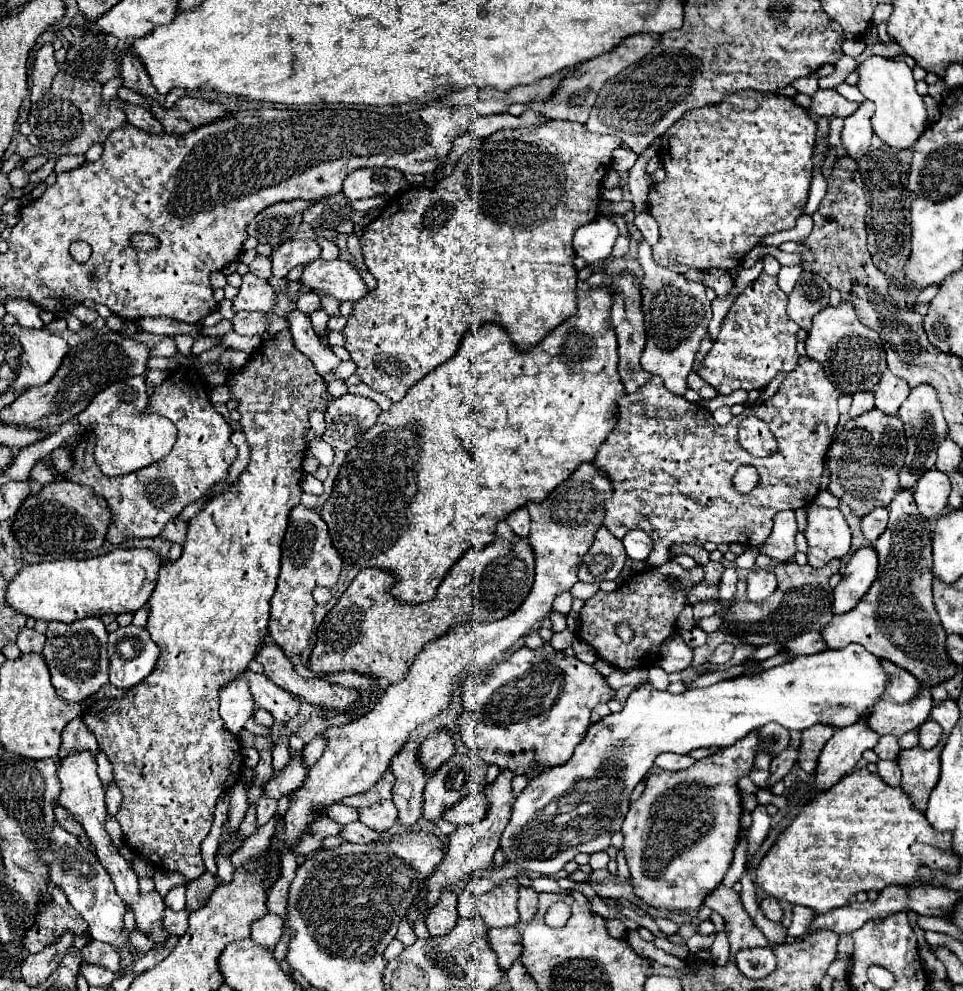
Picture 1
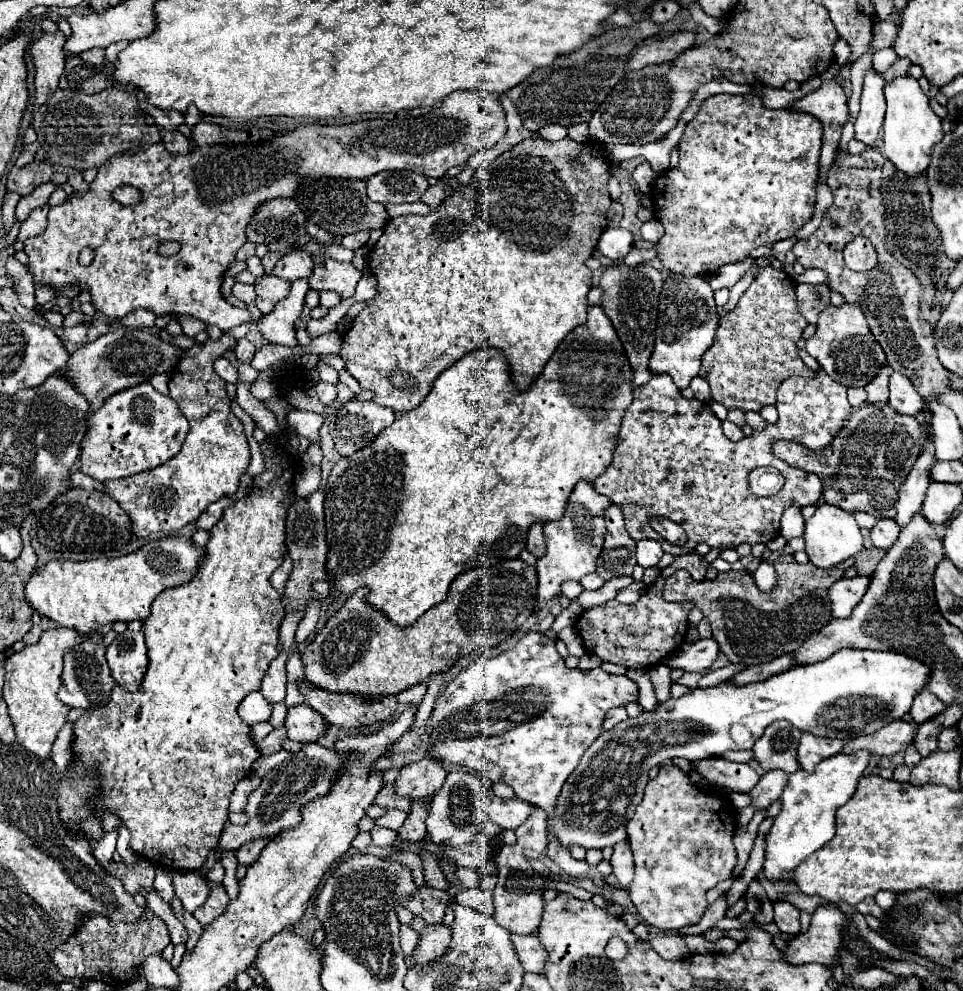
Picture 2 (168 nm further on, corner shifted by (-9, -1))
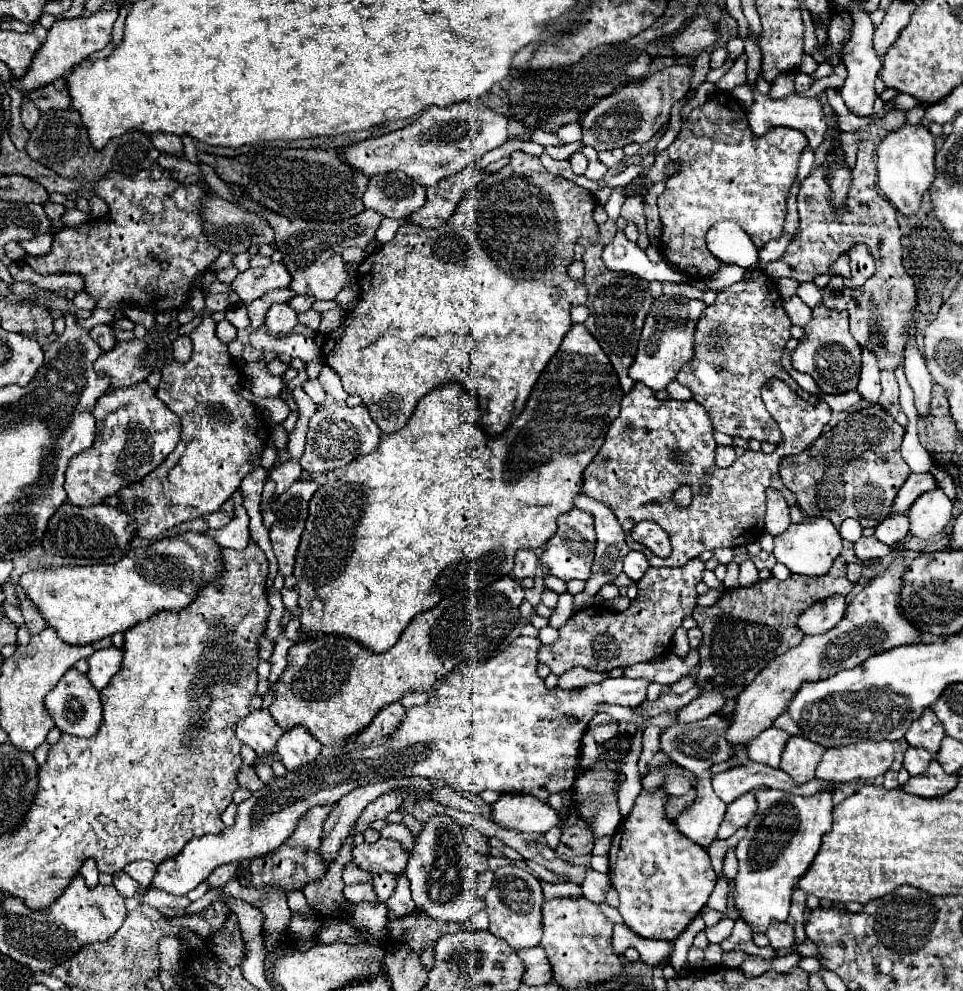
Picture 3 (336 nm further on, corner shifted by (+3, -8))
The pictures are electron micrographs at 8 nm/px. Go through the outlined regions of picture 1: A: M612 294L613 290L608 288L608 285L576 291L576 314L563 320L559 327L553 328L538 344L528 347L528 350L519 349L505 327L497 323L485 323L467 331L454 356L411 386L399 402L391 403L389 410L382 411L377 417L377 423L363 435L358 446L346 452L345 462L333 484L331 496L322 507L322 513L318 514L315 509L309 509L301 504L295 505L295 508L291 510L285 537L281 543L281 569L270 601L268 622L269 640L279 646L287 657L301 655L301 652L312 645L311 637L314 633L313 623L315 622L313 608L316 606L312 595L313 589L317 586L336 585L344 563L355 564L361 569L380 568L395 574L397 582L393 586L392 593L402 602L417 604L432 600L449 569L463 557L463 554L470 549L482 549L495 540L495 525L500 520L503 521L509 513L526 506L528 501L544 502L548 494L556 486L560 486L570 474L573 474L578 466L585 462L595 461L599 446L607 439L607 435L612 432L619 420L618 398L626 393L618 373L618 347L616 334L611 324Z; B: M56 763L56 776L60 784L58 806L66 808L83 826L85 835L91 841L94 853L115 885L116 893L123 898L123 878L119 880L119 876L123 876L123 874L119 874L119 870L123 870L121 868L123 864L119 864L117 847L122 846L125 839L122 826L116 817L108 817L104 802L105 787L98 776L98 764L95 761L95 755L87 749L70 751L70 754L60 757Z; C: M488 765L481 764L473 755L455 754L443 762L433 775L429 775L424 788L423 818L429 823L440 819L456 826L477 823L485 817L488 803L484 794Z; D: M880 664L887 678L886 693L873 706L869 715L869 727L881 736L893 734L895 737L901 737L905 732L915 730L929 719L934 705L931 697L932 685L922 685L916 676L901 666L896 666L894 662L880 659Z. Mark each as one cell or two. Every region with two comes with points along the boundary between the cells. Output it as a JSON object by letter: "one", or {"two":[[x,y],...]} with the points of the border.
{"A":{"two":[[320,514],[320,517],[327,526],[332,544],[344,562]]},"B":{"two":[[107,816],[105,828],[116,847]]},"C":{"two":[[483,791],[474,791],[466,794],[451,805],[441,815],[442,818]]},"D":{"two":[[919,683],[917,691],[909,700],[898,703],[885,696]]}}

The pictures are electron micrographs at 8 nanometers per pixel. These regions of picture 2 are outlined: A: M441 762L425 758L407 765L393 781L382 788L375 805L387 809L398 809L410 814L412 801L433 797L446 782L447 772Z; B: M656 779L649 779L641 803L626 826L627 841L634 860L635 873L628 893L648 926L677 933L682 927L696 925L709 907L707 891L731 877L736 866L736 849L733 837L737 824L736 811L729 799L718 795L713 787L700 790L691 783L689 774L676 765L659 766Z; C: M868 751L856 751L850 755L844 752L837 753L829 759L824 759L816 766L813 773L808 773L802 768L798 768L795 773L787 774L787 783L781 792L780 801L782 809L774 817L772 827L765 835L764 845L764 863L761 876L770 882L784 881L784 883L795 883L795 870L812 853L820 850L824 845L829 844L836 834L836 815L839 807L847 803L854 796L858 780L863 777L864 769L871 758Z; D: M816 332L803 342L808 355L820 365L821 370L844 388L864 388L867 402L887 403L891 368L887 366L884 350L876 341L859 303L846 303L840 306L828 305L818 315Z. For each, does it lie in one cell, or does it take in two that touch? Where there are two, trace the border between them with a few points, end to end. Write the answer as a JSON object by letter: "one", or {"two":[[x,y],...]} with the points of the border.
{"A":{"two":[[393,781],[394,791],[400,796],[412,800]]},"B":"one","C":"one","D":{"two":[[886,366],[874,377],[862,387]]}}

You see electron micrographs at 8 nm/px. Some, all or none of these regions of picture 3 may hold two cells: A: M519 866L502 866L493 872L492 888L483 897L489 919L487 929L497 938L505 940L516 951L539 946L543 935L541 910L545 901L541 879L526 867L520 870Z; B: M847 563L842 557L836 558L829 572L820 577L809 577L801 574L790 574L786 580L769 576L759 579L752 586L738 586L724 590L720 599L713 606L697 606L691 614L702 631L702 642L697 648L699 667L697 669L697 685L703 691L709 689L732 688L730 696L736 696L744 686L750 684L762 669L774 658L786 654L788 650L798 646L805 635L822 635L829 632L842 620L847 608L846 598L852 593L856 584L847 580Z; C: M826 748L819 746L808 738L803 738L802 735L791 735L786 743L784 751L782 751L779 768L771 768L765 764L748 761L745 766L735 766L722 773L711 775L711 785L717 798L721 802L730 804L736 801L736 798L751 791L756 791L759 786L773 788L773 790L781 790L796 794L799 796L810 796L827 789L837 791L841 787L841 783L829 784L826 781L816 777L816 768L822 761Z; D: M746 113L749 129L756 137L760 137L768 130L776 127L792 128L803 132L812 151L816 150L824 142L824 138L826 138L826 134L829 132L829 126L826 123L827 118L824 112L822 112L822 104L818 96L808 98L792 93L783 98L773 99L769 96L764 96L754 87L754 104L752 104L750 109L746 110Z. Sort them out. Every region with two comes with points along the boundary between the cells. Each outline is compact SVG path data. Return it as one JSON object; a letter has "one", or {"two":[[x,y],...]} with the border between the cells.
{"A":"one","B":{"two":[[844,596],[841,593],[832,593],[810,605],[796,621],[796,625],[804,635]]},"C":{"two":[[778,769],[785,771],[798,783],[809,781],[814,776]]},"D":"one"}

